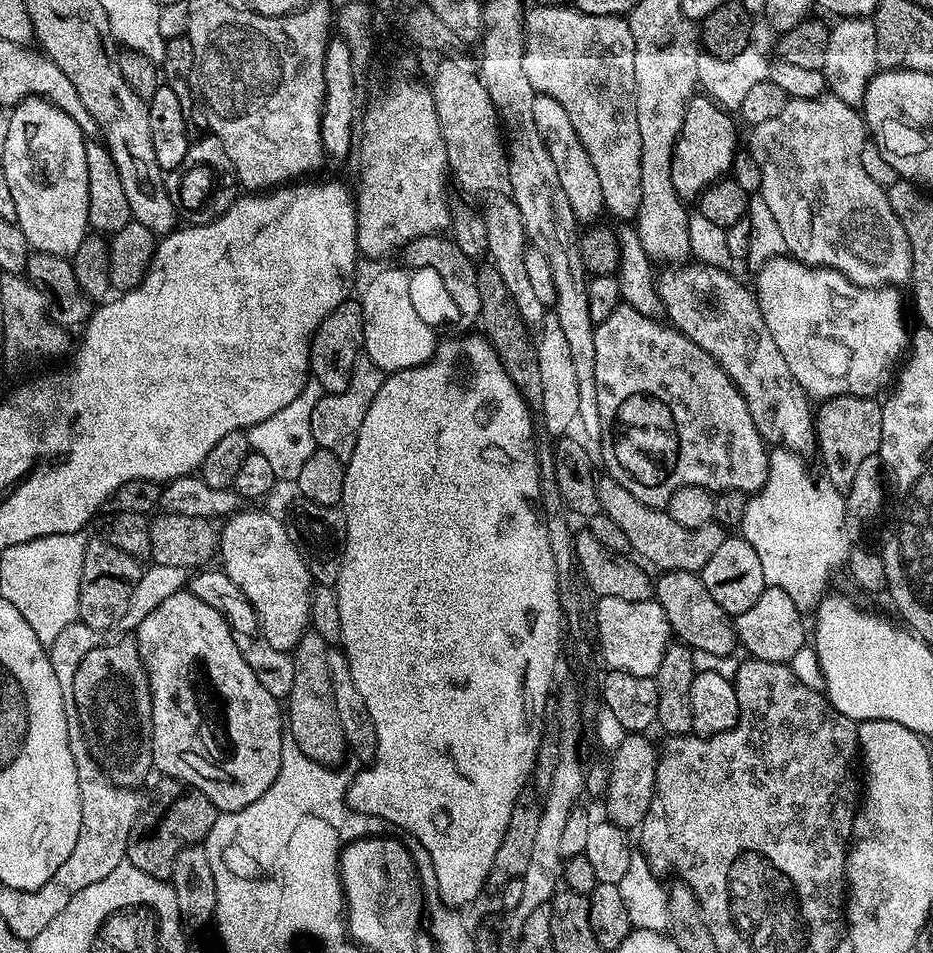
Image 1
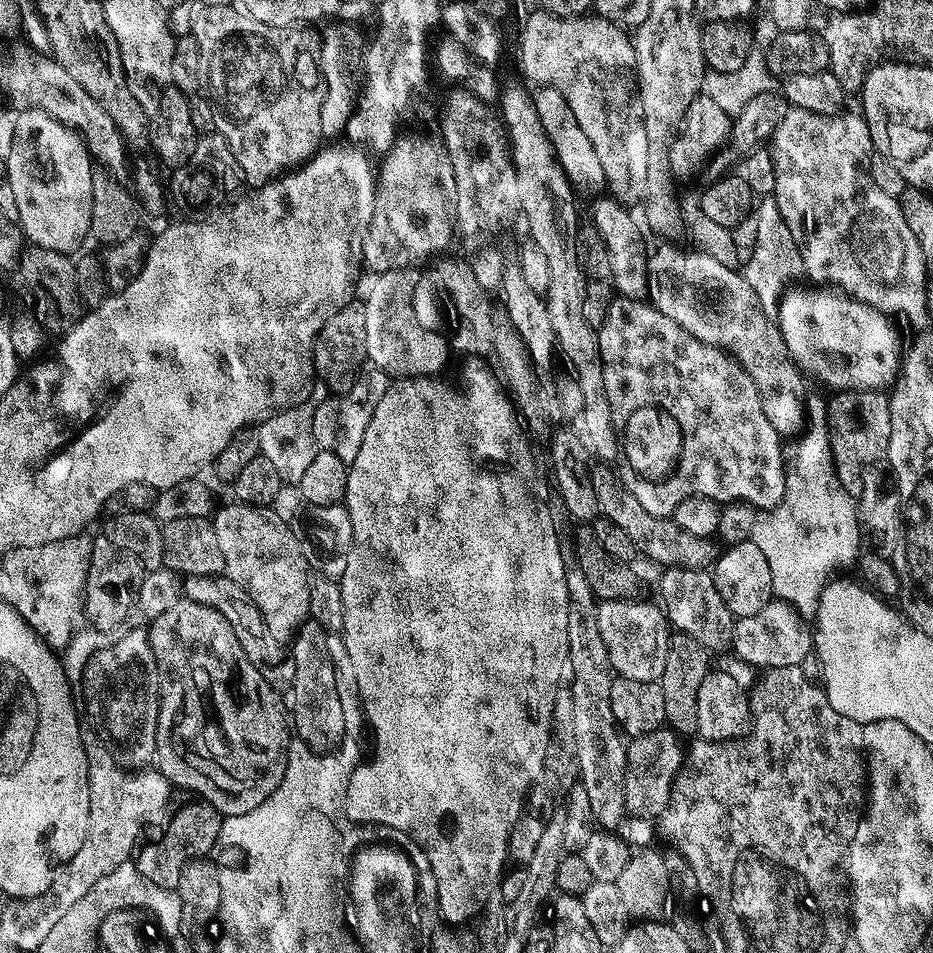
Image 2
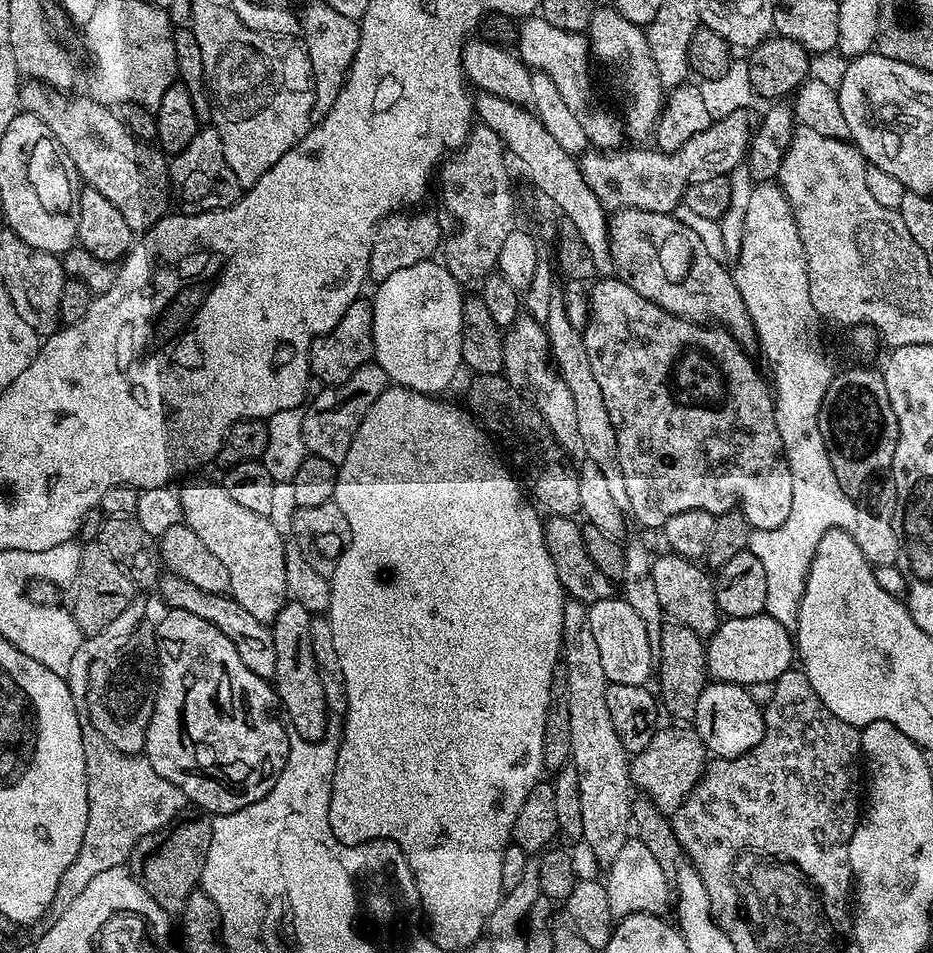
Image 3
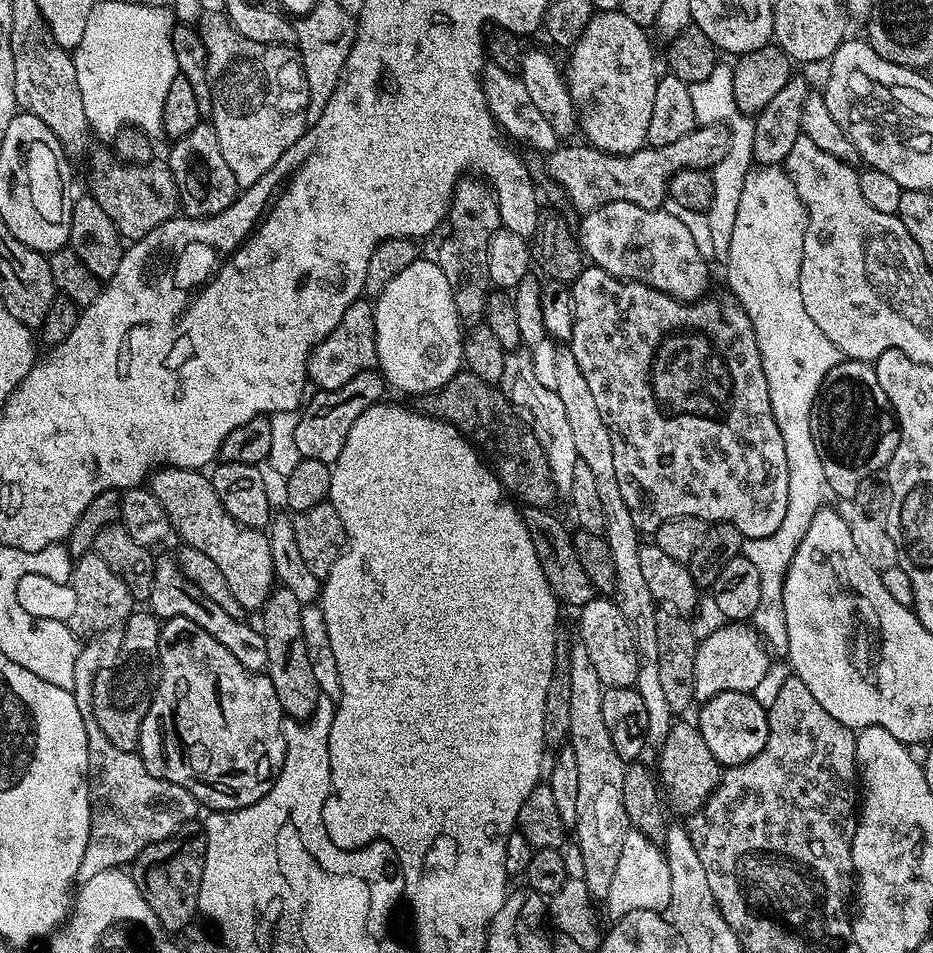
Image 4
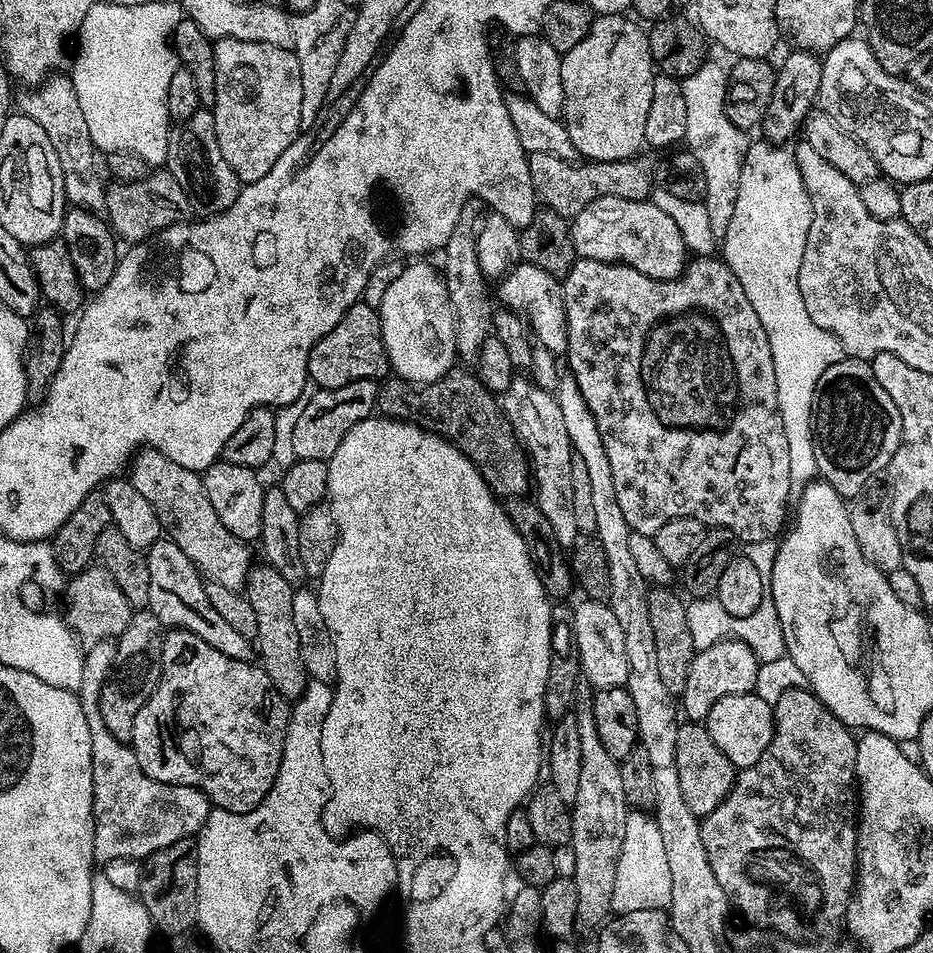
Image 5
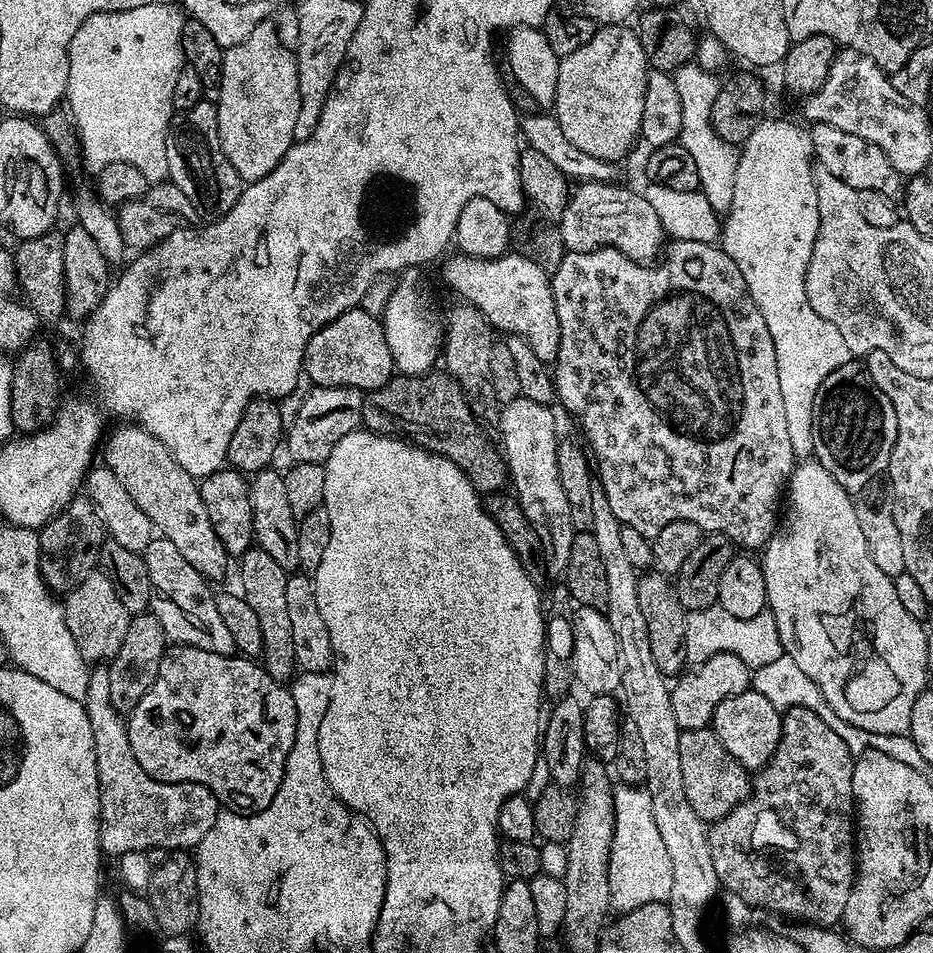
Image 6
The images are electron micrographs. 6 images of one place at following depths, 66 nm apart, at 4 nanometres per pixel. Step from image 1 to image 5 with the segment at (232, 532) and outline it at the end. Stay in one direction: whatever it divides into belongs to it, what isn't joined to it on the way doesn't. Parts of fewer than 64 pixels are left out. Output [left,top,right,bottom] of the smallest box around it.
[130,447,254,590]

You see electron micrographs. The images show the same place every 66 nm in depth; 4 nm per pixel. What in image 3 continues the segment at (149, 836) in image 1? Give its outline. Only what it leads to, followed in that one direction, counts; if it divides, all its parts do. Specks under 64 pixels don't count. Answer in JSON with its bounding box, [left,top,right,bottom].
[138,819,212,914]

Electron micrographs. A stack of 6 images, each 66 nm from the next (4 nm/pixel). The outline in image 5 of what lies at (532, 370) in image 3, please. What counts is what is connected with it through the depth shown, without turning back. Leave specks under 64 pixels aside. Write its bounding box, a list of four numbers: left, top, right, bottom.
[502,379,578,545]

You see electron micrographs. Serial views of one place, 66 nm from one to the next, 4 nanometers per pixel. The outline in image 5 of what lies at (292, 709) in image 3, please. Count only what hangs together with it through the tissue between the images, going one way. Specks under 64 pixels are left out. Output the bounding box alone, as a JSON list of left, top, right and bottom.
[246,562,310,702]

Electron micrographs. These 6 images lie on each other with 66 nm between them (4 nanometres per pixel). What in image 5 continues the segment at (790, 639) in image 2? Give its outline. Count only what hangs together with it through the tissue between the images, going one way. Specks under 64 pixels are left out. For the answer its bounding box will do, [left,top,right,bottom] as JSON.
[682,639,760,721]

